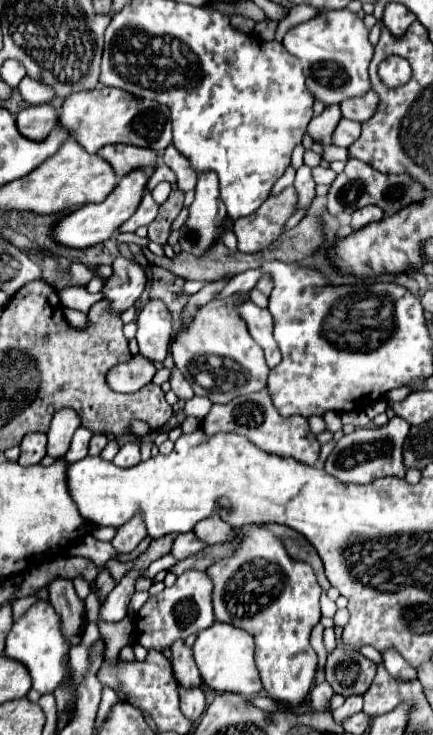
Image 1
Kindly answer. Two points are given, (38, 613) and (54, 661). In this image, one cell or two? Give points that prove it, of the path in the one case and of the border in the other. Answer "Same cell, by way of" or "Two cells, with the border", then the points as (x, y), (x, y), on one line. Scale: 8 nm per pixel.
Same cell, by way of (50, 641), (54, 659)

